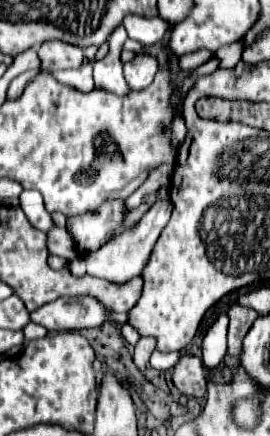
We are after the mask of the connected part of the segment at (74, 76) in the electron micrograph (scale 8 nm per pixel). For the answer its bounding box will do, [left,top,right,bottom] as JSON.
[50,64,94,92]

